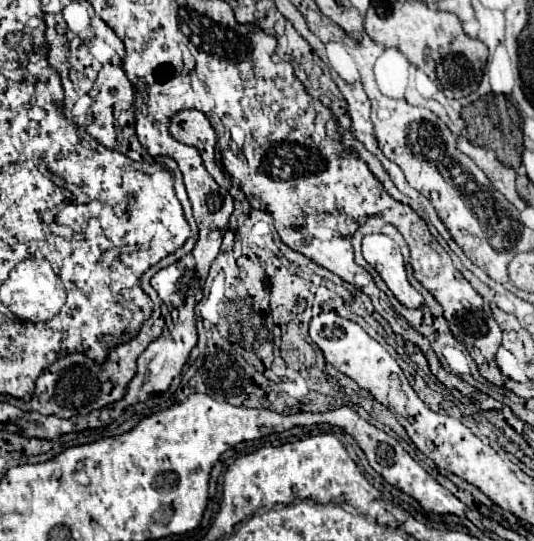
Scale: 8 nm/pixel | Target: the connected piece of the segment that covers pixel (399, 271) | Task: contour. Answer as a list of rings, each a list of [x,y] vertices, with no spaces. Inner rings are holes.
[[[369,234],[363,238],[363,256],[379,272],[389,290],[407,308],[423,306],[423,296],[409,284],[405,260],[399,246],[385,234]]]

